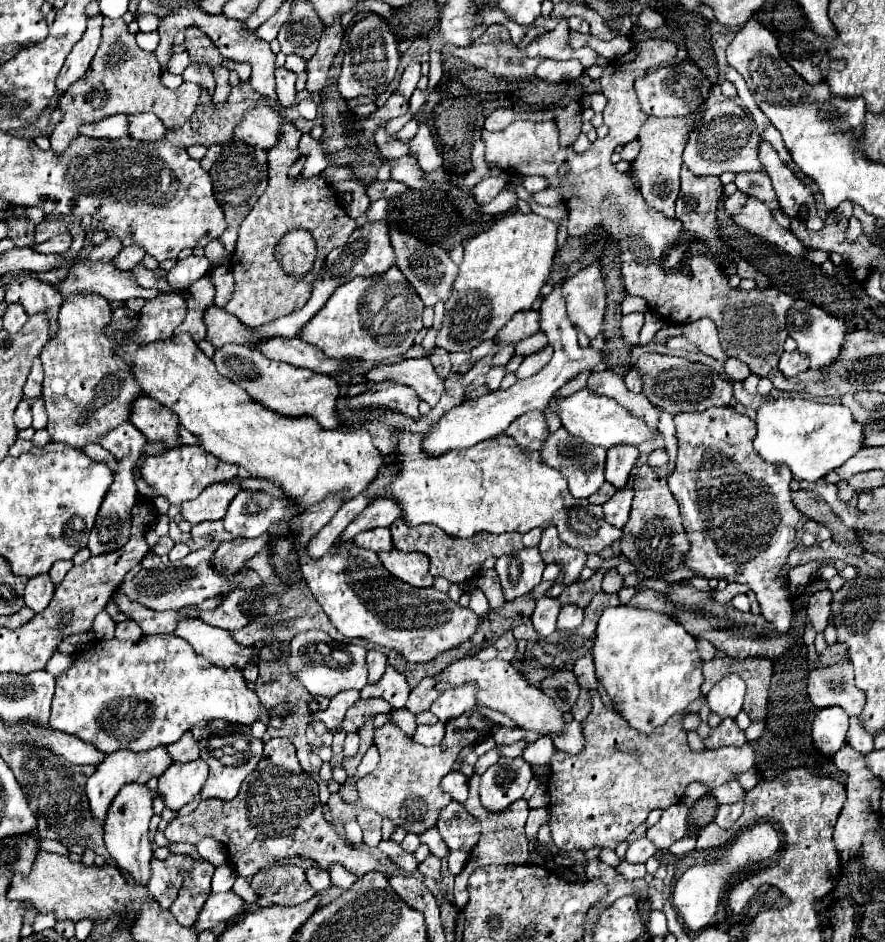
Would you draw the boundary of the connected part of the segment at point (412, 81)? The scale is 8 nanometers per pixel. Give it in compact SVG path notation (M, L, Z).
M410 61L410 65L404 69L402 79L400 79L398 87L394 89L394 93L400 93L402 97L410 99L410 97L412 97L412 91L416 89L416 83L418 83L420 77L422 77L422 73L420 73L420 63L418 63L418 61Z

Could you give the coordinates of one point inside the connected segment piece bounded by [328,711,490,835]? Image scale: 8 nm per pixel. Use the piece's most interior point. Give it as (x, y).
(405, 787)

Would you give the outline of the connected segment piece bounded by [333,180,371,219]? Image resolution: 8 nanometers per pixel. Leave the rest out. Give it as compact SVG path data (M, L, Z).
M344 180L333 184L334 190L352 191L352 201L347 207L347 213L353 219L357 219L365 213L370 206L370 199L359 180Z

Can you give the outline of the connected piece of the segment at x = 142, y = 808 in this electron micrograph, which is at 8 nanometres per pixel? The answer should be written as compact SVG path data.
M126 783L118 795L114 797L106 821L104 821L104 843L112 859L120 869L130 873L136 881L146 885L150 877L150 859L152 859L152 849L150 849L150 839L148 839L148 823L152 819L152 803L154 799L162 795L158 791L150 791L146 785L140 783Z

